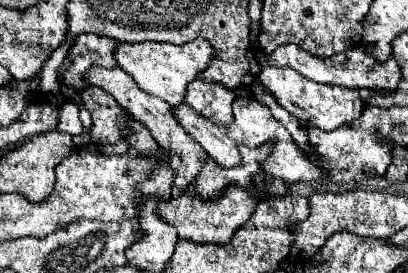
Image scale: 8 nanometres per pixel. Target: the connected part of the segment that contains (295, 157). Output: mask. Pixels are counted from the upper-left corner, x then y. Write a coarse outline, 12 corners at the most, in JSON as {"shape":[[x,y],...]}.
{"shape":[[290,136],[276,140],[264,170],[292,184],[326,180]]}

